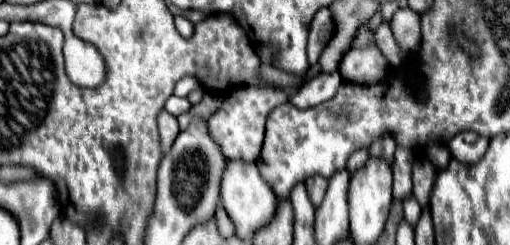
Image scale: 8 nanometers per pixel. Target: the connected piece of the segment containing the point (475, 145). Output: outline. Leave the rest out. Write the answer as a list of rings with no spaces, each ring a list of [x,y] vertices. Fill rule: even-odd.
[[[458,132],[458,136],[454,136],[448,142],[448,148],[452,156],[458,158],[460,162],[474,164],[484,156],[488,148],[488,140],[484,136],[478,136],[476,132]]]

